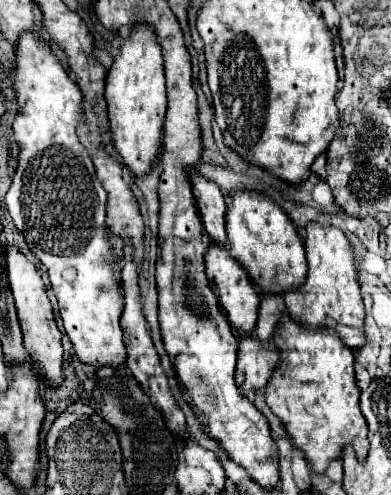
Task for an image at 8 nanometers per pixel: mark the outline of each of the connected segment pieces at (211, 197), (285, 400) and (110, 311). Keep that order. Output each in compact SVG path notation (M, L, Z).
M192 173L192 185L194 185L194 197L202 223L208 235L212 237L212 243L226 245L226 229L224 229L226 203L222 191L218 189L216 183L208 181L200 173Z
M290 315L282 317L282 321L276 325L274 343L280 351L280 365L266 385L266 403L270 411L282 421L294 447L302 451L314 473L326 473L328 465L334 459L342 457L346 445L352 445L358 461L364 461L364 457L368 455L368 427L358 407L360 389L356 387L354 379L354 353L344 347L340 339L336 339L336 333L332 329L306 329L304 325L292 321Z
M24 33L24 37L20 37L20 45L16 45L16 67L12 71L12 79L16 89L16 101L26 103L18 111L12 125L20 155L12 187L6 193L6 207L12 215L14 225L24 235L30 251L48 271L52 291L58 299L62 325L74 345L78 361L92 365L95 370L104 365L122 367L126 363L126 347L120 329L124 299L120 295L120 287L116 287L114 281L114 255L104 227L106 191L96 177L96 169L88 151L76 135L76 127L80 125L82 117L82 93L76 81L64 71L62 63L52 53L50 45L46 41L36 41L32 33Z

